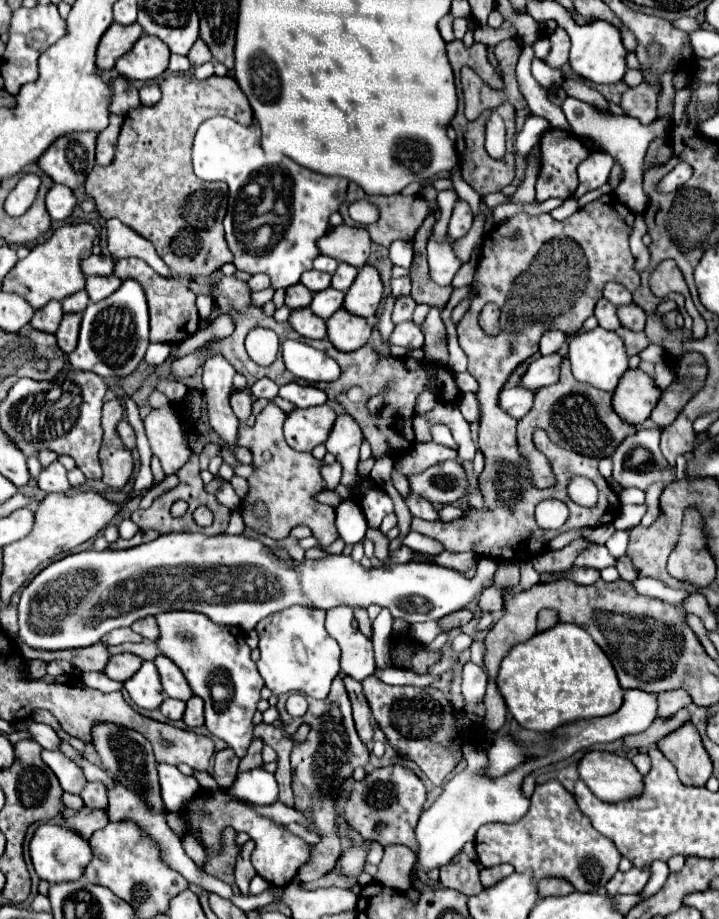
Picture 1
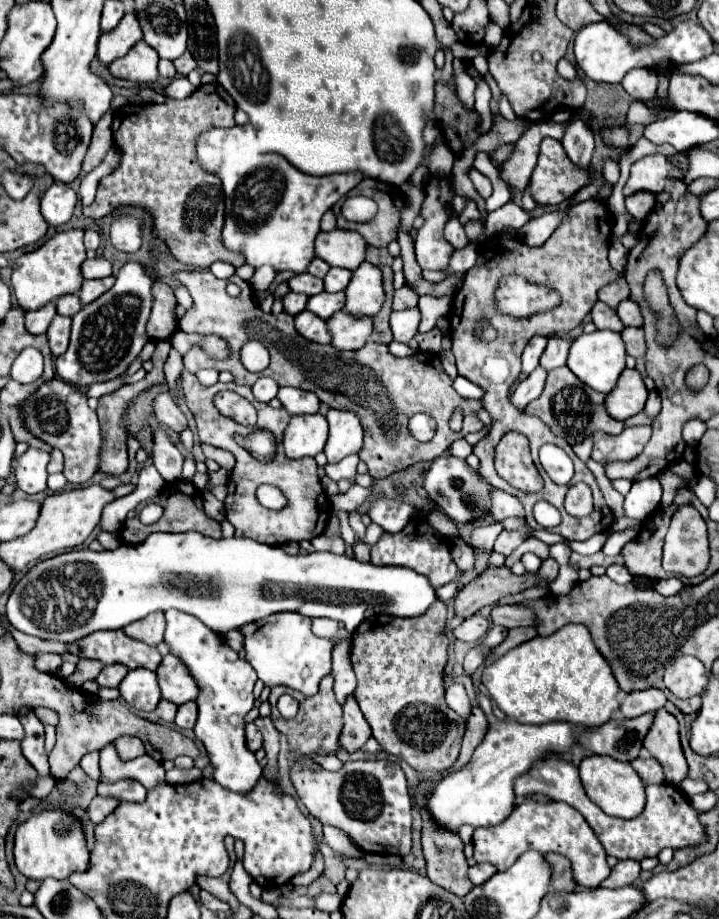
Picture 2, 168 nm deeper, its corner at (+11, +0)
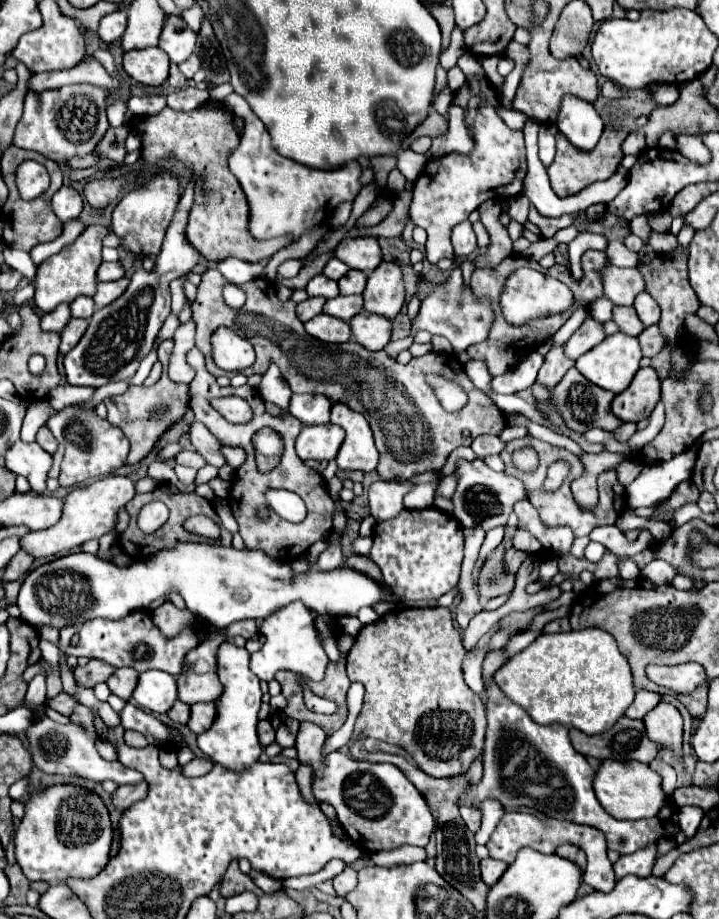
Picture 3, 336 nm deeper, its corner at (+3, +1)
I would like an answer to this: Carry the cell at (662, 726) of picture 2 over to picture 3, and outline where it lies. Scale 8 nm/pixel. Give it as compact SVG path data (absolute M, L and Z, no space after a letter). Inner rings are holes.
M661 701L643 717L643 721L647 727L647 737L657 743L657 747L673 751L675 757L683 757L683 719L671 703Z

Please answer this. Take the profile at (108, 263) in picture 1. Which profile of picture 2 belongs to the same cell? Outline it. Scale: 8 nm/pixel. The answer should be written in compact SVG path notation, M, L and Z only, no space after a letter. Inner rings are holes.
M97 256L93 260L85 260L83 262L83 278L107 278L111 276L111 264Z

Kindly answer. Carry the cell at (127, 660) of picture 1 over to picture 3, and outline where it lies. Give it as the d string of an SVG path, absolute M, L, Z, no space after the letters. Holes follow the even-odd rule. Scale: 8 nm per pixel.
M123 667L123 669L117 669L109 679L107 679L107 685L111 689L111 693L119 695L121 699L129 701L135 685L137 685L137 677L139 673L135 669L129 669L129 667Z

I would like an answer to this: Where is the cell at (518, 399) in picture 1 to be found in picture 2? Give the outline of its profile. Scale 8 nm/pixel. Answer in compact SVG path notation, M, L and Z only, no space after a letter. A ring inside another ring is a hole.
M539 366L539 368L537 368L533 374L529 374L523 382L519 382L517 390L511 394L511 400L515 402L515 406L517 406L517 408L525 408L531 400L535 400L535 398L541 394L543 386L545 386L545 378L547 378L547 372Z

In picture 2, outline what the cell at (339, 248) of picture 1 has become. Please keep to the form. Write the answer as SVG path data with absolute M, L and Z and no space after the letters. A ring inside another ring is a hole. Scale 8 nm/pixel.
M333 230L333 232L319 232L315 240L315 254L329 262L331 266L357 270L359 264L365 260L367 242L361 234L351 230Z

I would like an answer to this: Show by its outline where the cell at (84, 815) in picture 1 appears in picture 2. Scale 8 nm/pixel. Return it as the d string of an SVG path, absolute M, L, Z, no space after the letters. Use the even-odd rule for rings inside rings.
M95 796L95 798L91 800L87 812L89 812L89 818L91 818L95 824L99 824L99 822L103 822L117 806L119 806L119 800L115 800L115 798Z

